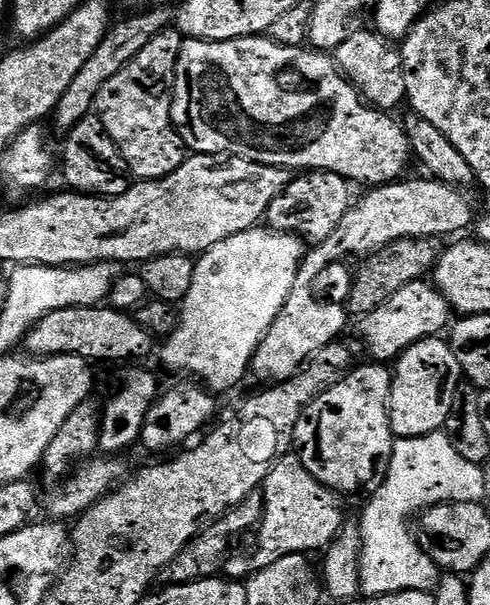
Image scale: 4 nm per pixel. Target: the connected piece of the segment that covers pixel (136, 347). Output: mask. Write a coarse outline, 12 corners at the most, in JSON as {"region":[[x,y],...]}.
{"region":[[68,307],[26,335],[31,357],[130,361],[156,341],[129,312]]}

